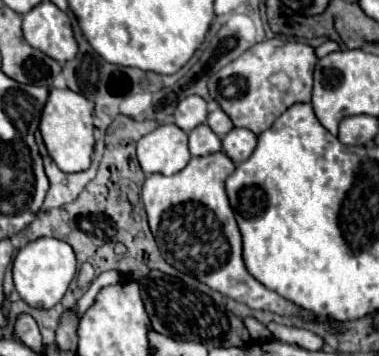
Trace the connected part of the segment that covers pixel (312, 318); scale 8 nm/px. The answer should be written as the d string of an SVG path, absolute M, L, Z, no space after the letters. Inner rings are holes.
M220 151L206 157L192 157L182 171L170 177L154 173L145 178L142 201L148 213L150 231L164 261L182 273L194 275L210 289L248 305L250 309L262 309L284 317L298 315L304 319L304 323L320 321L318 315L266 289L248 273L242 259L242 235L224 191L224 181L232 171L234 163L226 153Z

